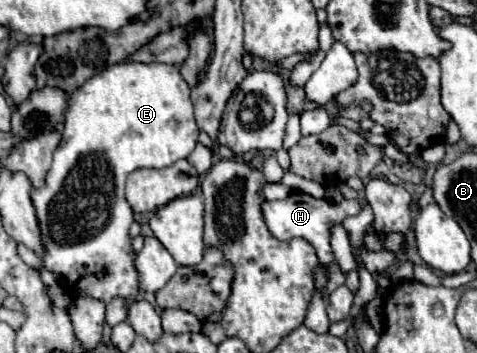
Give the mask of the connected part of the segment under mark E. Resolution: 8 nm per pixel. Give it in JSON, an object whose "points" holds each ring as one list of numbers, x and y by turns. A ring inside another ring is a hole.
{"points":[[135,61,109,65,105,71,85,81,69,97,63,139,53,153,53,165,47,173,47,183,45,187,33,189,31,193,47,247,43,265,63,275,69,293,89,295,103,301,111,301,115,295,121,295,127,301,135,299,139,293,139,283,131,257,133,249,129,227,133,223,133,211,125,199,125,179,129,173,141,167,163,169,179,159,187,159,197,145,197,137,199,129,193,119,189,85,183,81,175,65,145,65]]}

